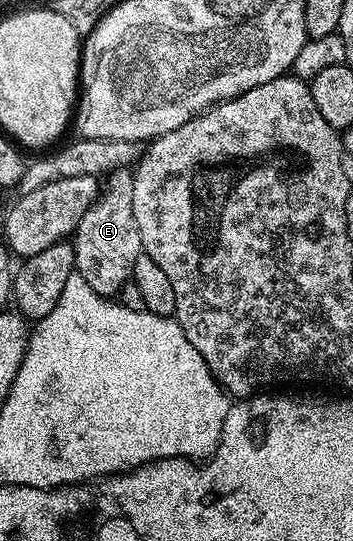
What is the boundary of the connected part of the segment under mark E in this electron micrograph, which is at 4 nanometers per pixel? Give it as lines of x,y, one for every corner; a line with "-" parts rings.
118,194
112,195
111,198
99,197
98,201
84,212
83,219
72,235
72,245
77,274
84,276
84,280
88,280
88,284
96,293
103,296
117,295
122,287
131,281
136,260
144,252
140,232
136,228
136,216
132,216
129,197
122,195
121,198

